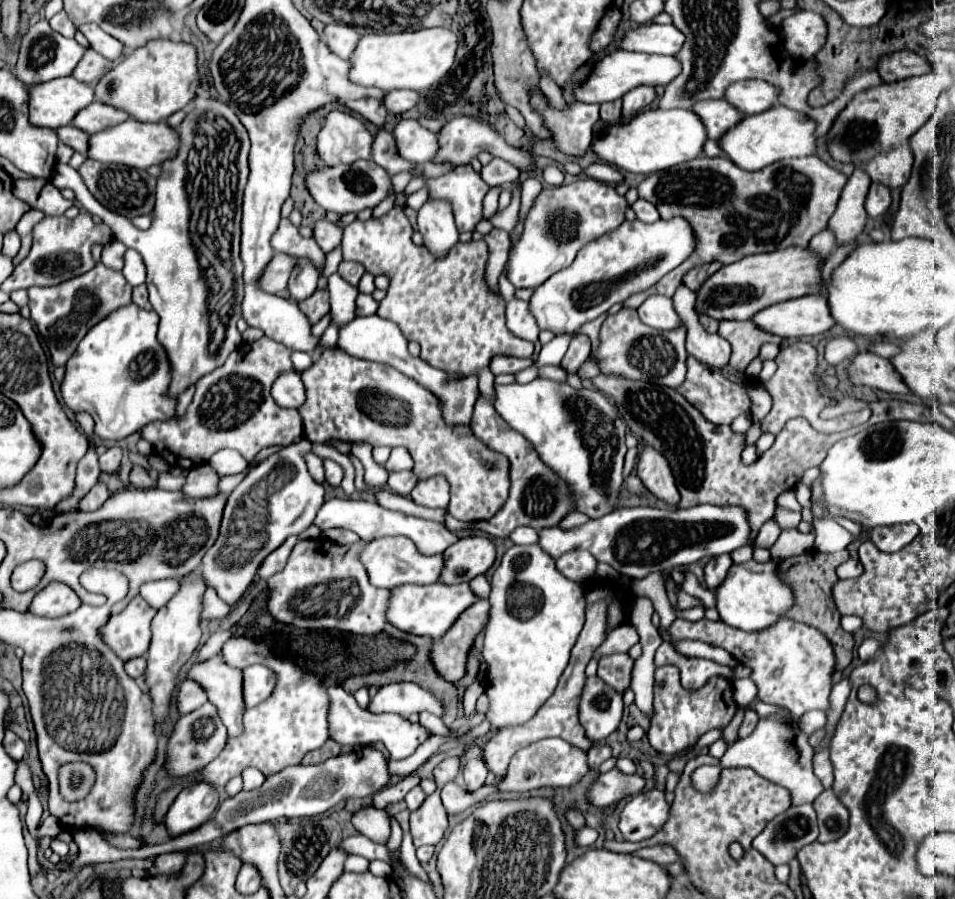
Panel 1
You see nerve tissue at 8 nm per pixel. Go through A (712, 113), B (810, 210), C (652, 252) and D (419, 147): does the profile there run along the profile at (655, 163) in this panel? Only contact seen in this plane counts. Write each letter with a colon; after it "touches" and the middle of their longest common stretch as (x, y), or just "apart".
A: touches (702, 122)
B: touches (658, 171)
C: apart
D: apart

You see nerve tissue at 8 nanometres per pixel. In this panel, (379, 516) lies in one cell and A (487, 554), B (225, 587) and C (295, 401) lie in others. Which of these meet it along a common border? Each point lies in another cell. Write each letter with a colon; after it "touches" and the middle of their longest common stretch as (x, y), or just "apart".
A: touches (449, 545)
B: touches (319, 509)
C: apart

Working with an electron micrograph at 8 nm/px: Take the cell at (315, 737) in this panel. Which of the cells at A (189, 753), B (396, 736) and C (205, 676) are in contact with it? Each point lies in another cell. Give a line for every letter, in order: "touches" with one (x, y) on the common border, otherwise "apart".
A: touches (218, 755)
B: touches (329, 710)
C: touches (243, 725)

